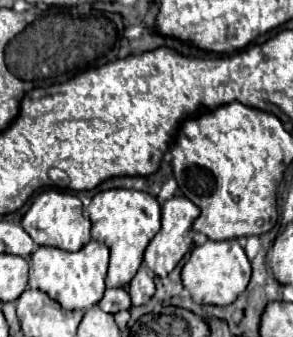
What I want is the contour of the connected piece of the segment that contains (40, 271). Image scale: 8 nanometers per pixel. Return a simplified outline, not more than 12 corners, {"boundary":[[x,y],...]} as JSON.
{"boundary":[[39,247],[29,287],[63,309],[103,297],[109,249]]}

